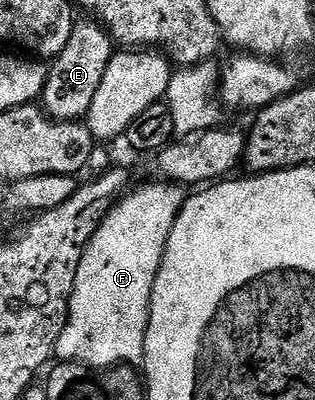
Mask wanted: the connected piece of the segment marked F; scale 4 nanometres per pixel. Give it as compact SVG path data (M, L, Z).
M158 184L132 188L120 197L87 245L77 267L68 319L55 347L54 356L60 362L88 365L91 369L110 369L124 363L135 367L142 362L151 292L173 223L185 200L180 186Z

